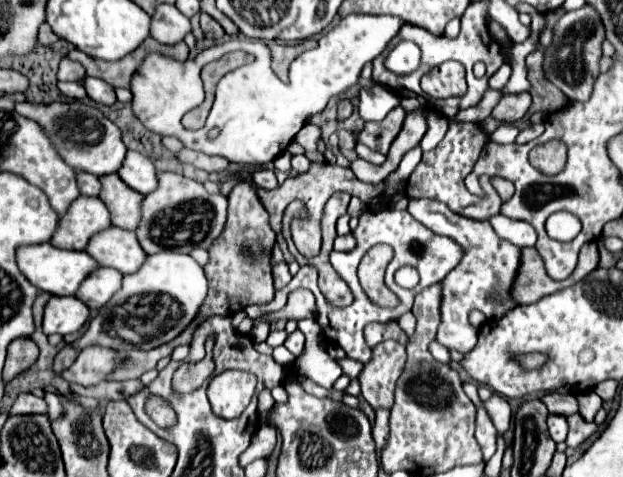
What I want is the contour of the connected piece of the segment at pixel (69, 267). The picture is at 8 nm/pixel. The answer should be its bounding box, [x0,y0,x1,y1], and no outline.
[18,242,100,296]

